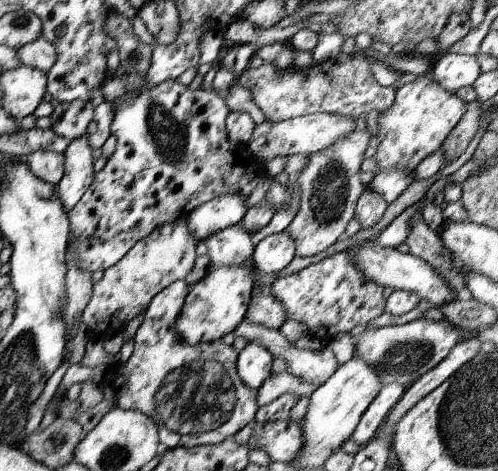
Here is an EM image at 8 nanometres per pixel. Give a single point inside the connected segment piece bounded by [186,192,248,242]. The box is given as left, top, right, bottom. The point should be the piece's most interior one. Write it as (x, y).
(227, 210)

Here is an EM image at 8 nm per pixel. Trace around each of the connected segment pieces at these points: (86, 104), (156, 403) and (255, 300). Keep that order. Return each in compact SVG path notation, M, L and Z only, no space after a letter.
M73 100L54 106L50 114L50 128L68 140L76 140L88 132L88 124L94 118L94 106L90 101Z
M178 280L178 282L170 284L168 288L165 288L160 294L156 294L156 296L152 298L152 302L150 302L150 306L148 306L148 310L145 312L142 324L140 324L135 334L132 355L128 358L126 363L112 365L109 373L110 382L116 391L115 399L117 406L124 410L132 409L143 412L146 416L152 418L158 427L161 448L167 450L180 447L197 447L200 445L216 446L216 444L220 444L224 442L224 440L232 437L238 430L244 428L246 424L249 424L251 421L254 422L254 416L259 408L257 402L258 390L254 390L252 387L248 388L238 376L236 362L239 351L230 345L228 346L228 344L224 344L222 339L214 340L212 344L196 344L196 346L190 346L190 344L184 344L184 340L180 338L180 334L176 332L176 320L178 320L178 316L180 316L180 310L182 310L182 306L184 306L184 300L186 300L188 293L188 283L186 283L185 280Z
M269 285L252 288L246 320L250 324L266 326L266 328L272 328L272 330L279 330L284 324L286 320L284 304L272 296Z

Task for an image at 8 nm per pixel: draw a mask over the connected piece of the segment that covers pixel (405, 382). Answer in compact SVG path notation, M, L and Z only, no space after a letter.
M422 318L403 325L378 327L364 333L356 342L354 340L351 339L354 346L353 356L362 358L368 366L372 366L382 386L396 383L407 389L419 376L424 376L448 356L452 348L460 342L460 330L446 319L434 321Z

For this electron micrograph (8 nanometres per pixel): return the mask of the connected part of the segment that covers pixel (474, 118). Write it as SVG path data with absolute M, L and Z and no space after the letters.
M476 99L474 102L467 104L464 116L460 118L460 122L448 134L448 138L440 148L440 152L444 154L444 163L451 164L457 160L468 148L468 144L472 142L474 134L476 134L480 120L480 106L482 103Z

